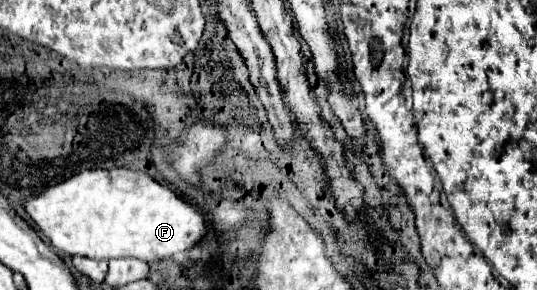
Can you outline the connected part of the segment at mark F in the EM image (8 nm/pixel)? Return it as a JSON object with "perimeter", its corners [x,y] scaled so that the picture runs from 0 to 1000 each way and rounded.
{"perimeter":[[[242,579],[156,586],[52,690],[48,731],[104,862],[182,897],[305,897],[365,848],[387,807],[380,745],[354,697],[272,593]]]}

